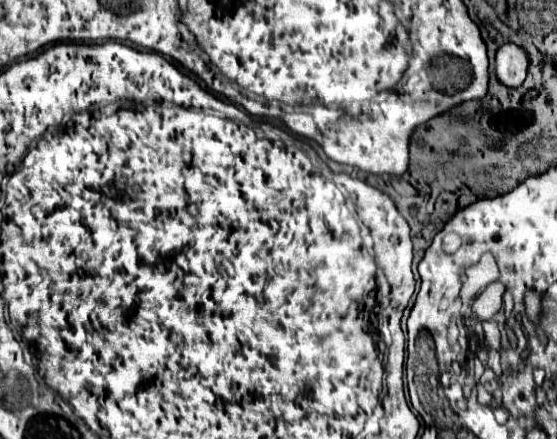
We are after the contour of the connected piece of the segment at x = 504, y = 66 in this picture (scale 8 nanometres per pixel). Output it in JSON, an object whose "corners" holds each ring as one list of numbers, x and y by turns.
{"corners":[[504,43,496,53,496,77,506,87,520,87,526,79,526,51,514,43]]}

